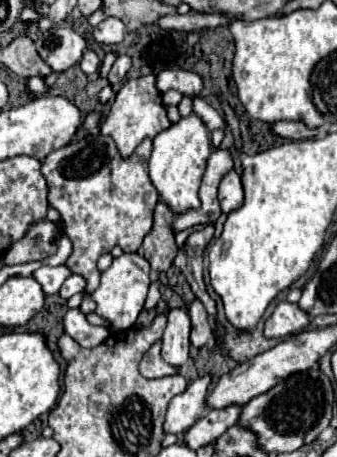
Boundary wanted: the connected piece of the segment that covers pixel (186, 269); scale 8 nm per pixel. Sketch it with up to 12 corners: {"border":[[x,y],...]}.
{"border":[[211,224],[193,232],[179,248],[175,266],[195,298],[215,318],[217,304],[203,282],[203,252],[213,238]]}

